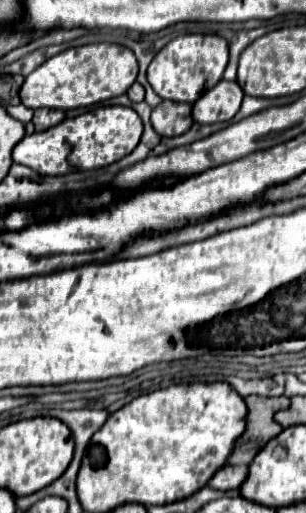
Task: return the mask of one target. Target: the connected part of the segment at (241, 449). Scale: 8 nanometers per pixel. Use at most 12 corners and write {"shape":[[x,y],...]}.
{"shape":[[245,397],[249,425],[229,463],[249,465],[283,427],[289,397]]}

